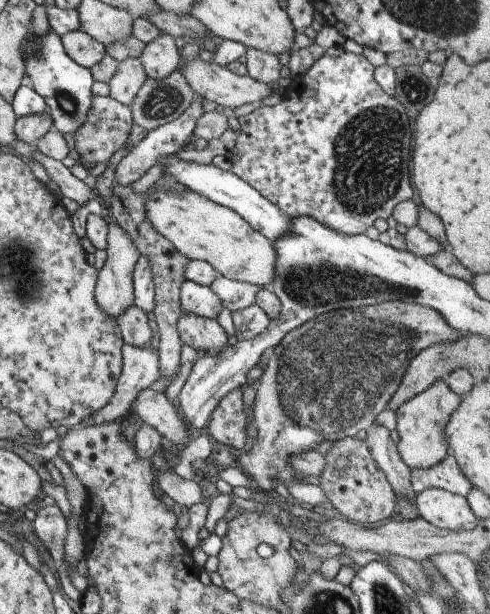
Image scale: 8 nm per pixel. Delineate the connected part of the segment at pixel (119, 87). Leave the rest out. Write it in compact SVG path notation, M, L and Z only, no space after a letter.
M126 58L117 62L114 75L107 83L109 85L109 96L118 103L129 107L133 102L141 83L147 78L142 69L139 58Z

